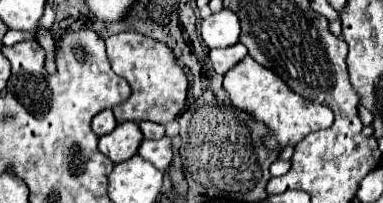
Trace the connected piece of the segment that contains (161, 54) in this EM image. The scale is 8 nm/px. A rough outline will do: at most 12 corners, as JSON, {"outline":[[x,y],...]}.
{"outline":[[136,31],[104,39],[134,91],[118,123],[164,125],[184,111],[188,75]]}

